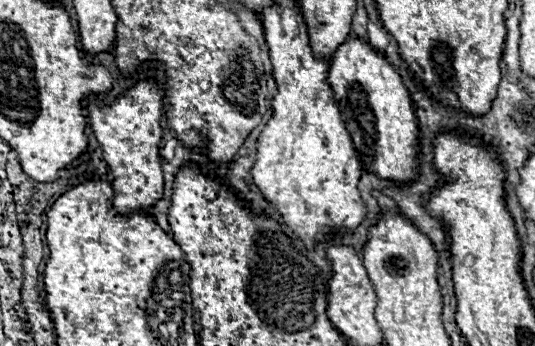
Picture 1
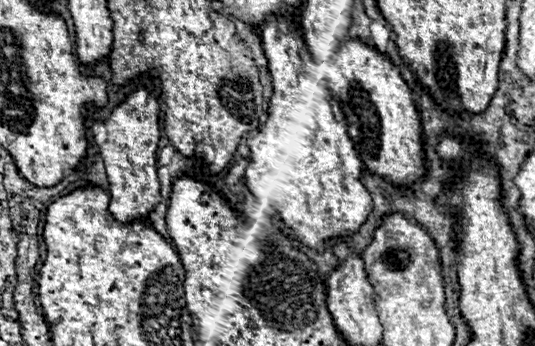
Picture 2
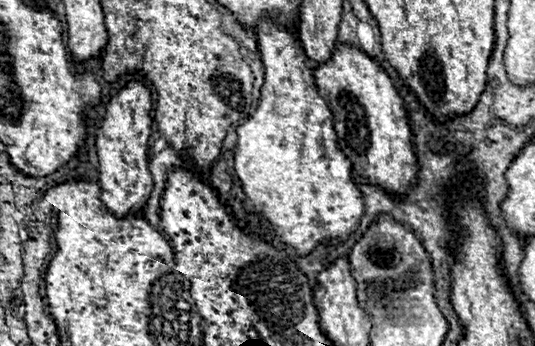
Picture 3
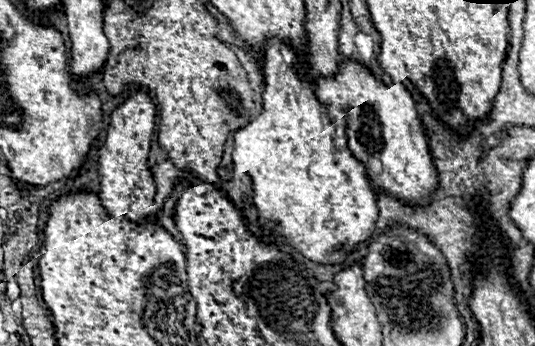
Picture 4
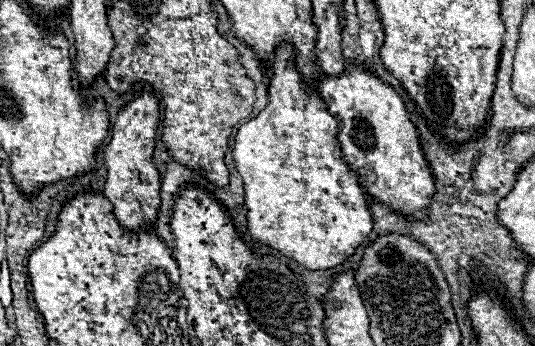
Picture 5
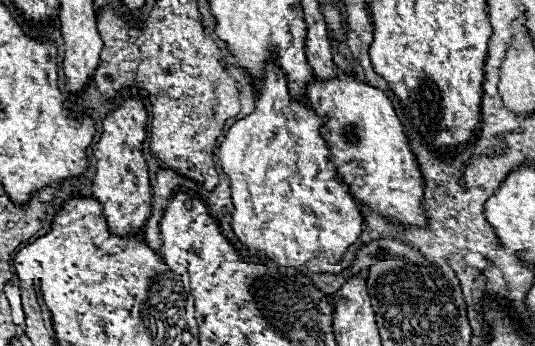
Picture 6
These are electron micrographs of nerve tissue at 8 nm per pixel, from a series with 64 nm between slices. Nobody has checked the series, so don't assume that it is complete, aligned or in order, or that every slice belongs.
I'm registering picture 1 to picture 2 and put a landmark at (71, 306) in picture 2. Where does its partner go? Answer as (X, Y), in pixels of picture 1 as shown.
(73, 301)

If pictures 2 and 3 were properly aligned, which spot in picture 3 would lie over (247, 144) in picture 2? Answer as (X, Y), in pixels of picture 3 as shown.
(240, 133)

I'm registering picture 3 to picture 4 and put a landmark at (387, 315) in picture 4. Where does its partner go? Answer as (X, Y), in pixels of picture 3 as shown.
(372, 312)

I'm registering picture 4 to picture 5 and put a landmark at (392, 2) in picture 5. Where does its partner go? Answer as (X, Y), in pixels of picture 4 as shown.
(386, 5)

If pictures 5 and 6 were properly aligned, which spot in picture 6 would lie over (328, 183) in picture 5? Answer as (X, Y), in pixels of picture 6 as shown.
(318, 184)

